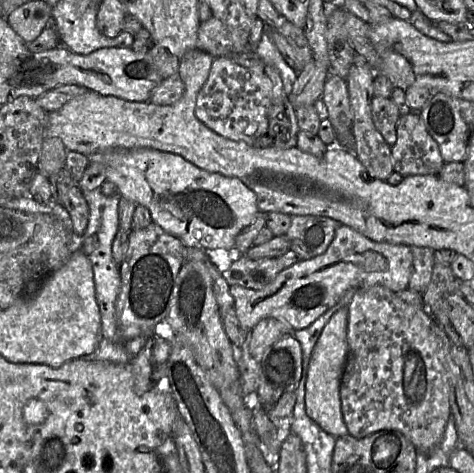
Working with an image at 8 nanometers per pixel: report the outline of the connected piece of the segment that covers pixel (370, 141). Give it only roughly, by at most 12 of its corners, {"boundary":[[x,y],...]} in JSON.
{"boundary":[[355,53],[346,78],[354,155],[386,181],[391,146],[371,115],[375,71]]}

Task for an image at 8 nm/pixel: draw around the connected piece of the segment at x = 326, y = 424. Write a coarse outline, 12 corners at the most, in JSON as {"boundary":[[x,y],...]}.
{"boundary":[[348,307],[323,328],[306,378],[306,414],[335,438],[349,434],[340,384]]}

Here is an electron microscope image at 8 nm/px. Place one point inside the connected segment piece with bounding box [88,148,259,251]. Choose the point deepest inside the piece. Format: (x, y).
(207, 210)

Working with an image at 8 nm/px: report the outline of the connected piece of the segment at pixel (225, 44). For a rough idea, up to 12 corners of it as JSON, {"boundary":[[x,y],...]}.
{"boundary":[[215,16],[200,23],[197,48],[214,58],[252,50],[249,33]]}

